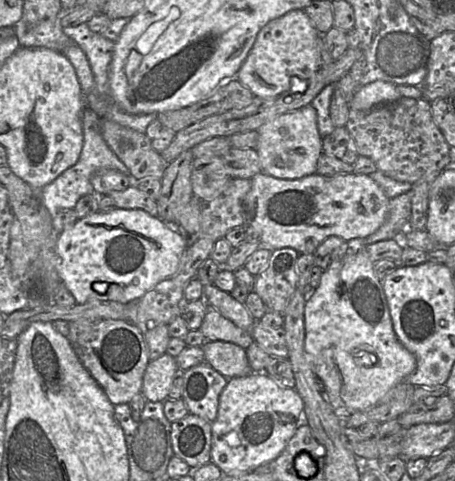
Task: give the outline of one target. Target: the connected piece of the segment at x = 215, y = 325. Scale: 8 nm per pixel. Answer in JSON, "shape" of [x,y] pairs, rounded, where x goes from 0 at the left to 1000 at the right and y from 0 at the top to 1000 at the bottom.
{"shape":[[[455,634],[453,653],[437,684],[448,696],[453,711],[503,711],[534,726],[543,726],[558,711],[549,690],[519,678],[462,634]]]}

